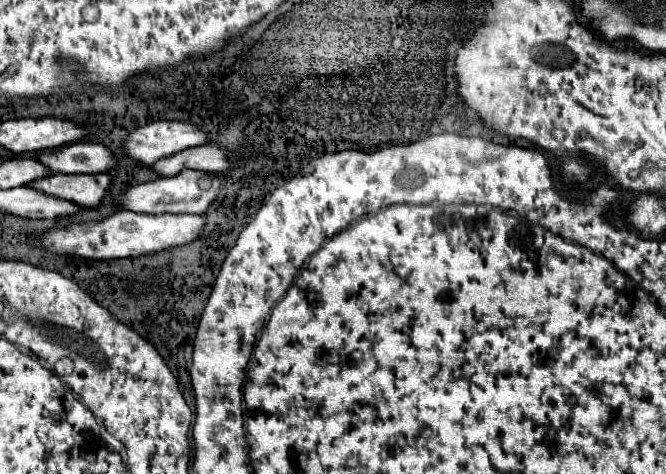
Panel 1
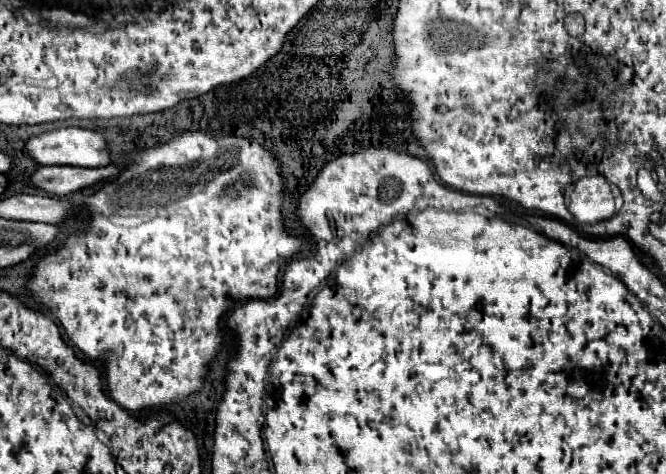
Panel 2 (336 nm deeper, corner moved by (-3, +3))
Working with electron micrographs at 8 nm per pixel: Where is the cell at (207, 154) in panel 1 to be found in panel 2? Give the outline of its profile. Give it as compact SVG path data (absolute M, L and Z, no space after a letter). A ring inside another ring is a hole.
M43 166L37 168L29 182L31 186L45 190L53 196L65 196L79 188L91 186L99 180L109 180L117 176L117 166L103 166L103 168L77 168L77 166Z

